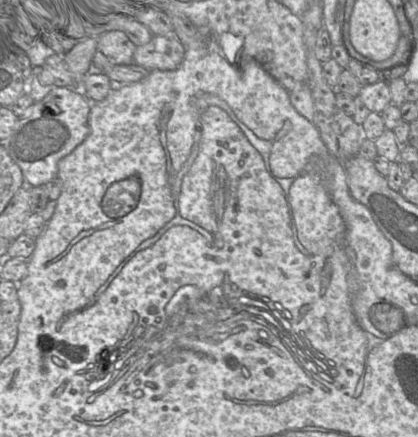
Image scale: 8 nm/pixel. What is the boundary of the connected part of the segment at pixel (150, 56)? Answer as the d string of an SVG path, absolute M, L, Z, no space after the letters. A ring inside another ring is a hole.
M151 35L149 42L136 46L136 65L151 70L175 70L184 58L185 48L173 35Z

